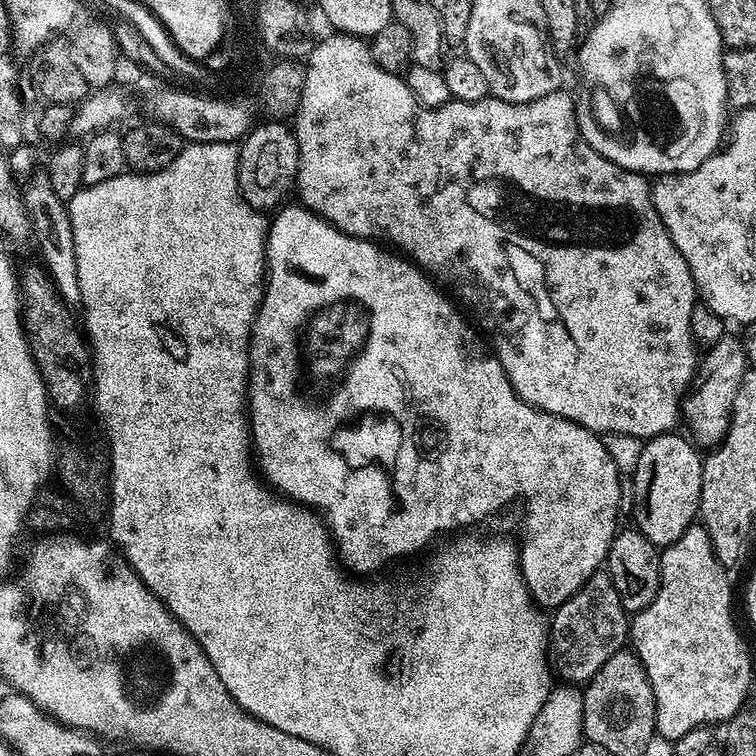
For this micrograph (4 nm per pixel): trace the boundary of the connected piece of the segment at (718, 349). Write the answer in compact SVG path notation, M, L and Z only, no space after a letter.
M726 334L717 344L711 345L699 361L692 386L682 401L682 420L688 423L687 431L697 445L715 446L728 432L728 423L732 421L734 398L744 381L748 368L748 359L739 335Z

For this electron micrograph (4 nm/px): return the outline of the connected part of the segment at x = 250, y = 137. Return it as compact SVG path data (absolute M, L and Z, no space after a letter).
M283 121L257 123L239 145L237 168L240 192L252 208L267 211L283 203L282 198L293 189L298 166L298 146L293 129Z

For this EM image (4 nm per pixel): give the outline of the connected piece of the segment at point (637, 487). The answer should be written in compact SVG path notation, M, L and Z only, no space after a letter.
M671 431L651 437L642 450L642 458L638 458L636 471L630 476L635 527L657 546L678 542L678 538L682 538L697 519L700 510L702 456L696 453L697 445L687 435L676 435L675 431Z

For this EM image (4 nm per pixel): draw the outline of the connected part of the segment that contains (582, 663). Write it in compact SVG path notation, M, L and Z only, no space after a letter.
M601 570L590 577L566 602L553 611L550 646L557 673L572 684L584 684L605 665L607 658L623 649L630 634L630 616L622 606L613 580Z

